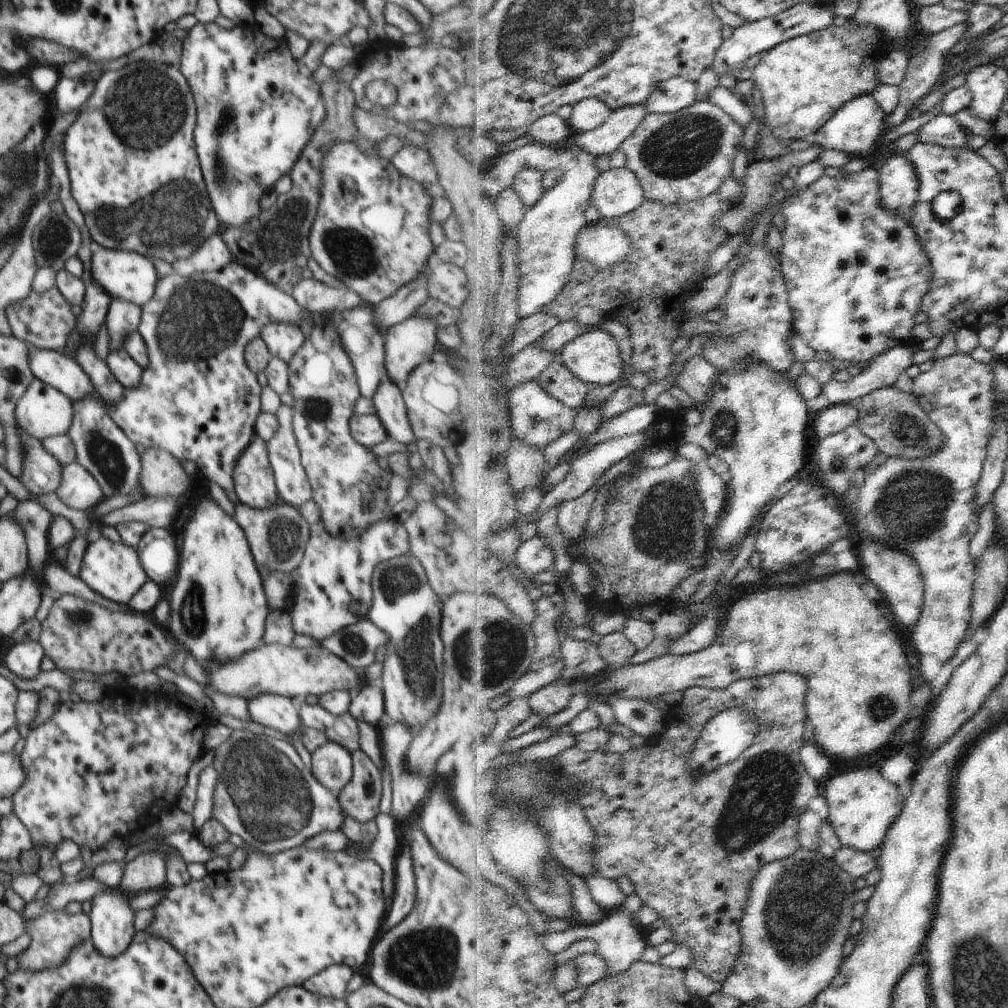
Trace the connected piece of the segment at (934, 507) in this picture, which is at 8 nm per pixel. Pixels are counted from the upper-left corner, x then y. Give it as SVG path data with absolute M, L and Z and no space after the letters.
M956 352L935 360L932 368L921 372L915 379L912 392L916 393L919 405L931 417L932 422L944 432L945 443L940 450L928 458L910 460L904 457L889 457L874 473L866 476L857 500L852 504L852 515L856 532L862 534L862 547L870 538L880 538L878 542L888 544L896 550L906 550L916 558L916 564L923 571L926 600L919 622L914 626L914 642L920 654L936 656L943 664L956 654L958 644L964 640L964 632L970 622L972 582L974 564L970 558L970 540L978 532L978 516L974 512L976 486L981 478L988 445L994 432L994 368L989 364L976 362L969 353Z

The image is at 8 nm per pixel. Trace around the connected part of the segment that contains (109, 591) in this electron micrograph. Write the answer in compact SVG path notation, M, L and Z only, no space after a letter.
M106 537L91 542L81 562L78 577L94 592L116 604L127 605L149 579L142 568L137 549L123 542L112 542Z

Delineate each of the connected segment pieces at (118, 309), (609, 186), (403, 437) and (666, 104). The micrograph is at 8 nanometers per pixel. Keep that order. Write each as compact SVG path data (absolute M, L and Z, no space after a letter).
M111 299L105 318L106 329L109 335L110 351L124 350L124 338L130 332L136 332L141 319L141 306Z
M630 167L610 169L600 175L592 197L603 218L620 218L642 208L647 201L647 191L639 174Z
M386 378L378 385L373 396L376 415L386 429L389 439L409 445L417 442L408 420L402 388Z
M677 76L664 82L648 100L648 114L678 114L698 104L698 82Z

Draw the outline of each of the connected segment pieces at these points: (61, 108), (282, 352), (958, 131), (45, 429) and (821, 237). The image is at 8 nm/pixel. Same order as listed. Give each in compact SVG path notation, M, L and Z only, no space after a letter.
M63 77L58 80L54 92L56 92L56 112L58 114L66 114L72 110L78 110L86 104L86 100L90 98L95 83L88 80L87 77L83 82L80 80L70 80Z
M284 322L266 324L260 330L260 337L266 342L271 354L281 358L284 362L290 362L292 356L302 348L302 344L307 339L299 326L284 324Z
M940 113L919 129L919 142L966 149L970 134L955 118Z
M35 379L17 402L15 418L36 440L67 434L73 418L73 401L48 383Z
M866 168L854 174L848 174L842 170L833 178L825 175L819 178L807 189L800 191L797 196L786 201L781 208L786 220L786 228L783 230L784 242L786 242L782 250L783 273L788 290L790 290L791 305L795 311L795 330L815 351L830 352L842 362L854 362L857 365L860 362L870 364L896 347L913 342L912 330L916 328L916 314L920 311L922 296L928 292L930 282L932 282L932 266L930 266L928 254L924 252L920 240L916 238L916 228L912 226L908 217L894 214L880 204L882 202L880 188L882 188L881 174L876 168Z

